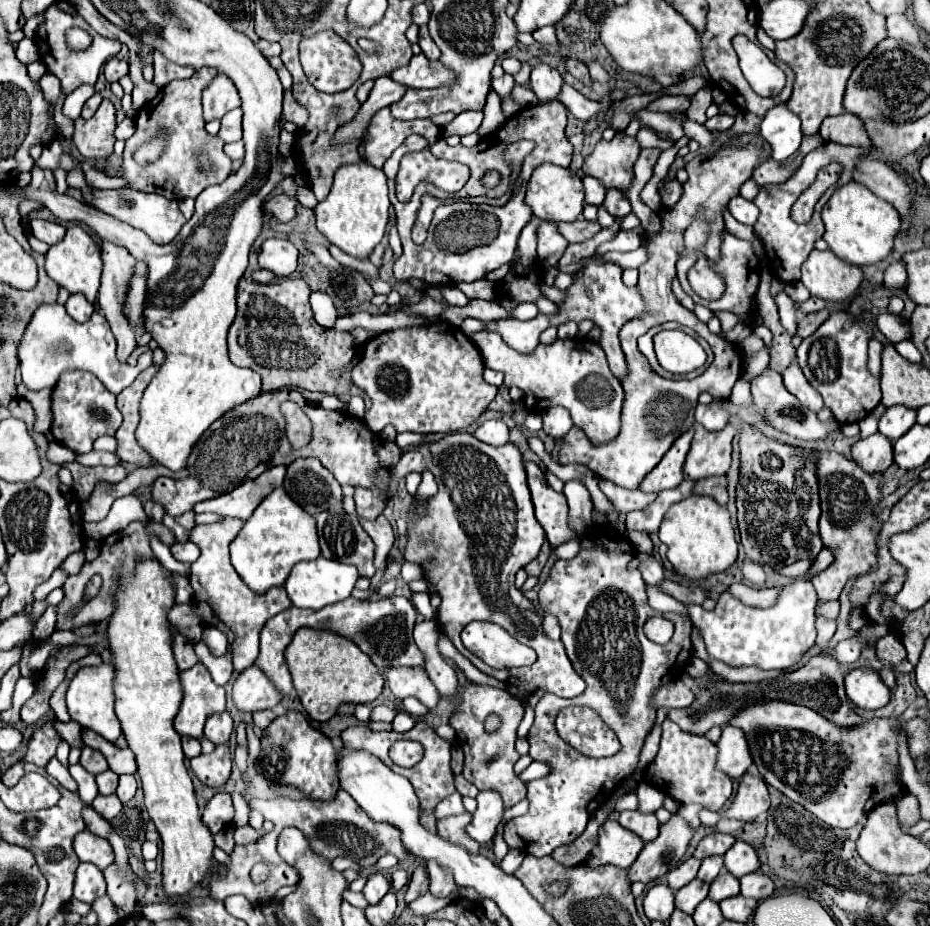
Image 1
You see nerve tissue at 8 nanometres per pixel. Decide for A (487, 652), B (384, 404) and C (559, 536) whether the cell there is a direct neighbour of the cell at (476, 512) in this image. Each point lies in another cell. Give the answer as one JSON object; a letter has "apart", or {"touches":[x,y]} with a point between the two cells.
{"A":{"touches":[506,632]},"B":{"touches":[452,432]},"C":{"touches":[532,501]}}

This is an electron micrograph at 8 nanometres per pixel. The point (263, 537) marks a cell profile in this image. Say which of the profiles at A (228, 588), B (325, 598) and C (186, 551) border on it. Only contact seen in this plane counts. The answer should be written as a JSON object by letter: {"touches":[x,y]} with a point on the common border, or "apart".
{"A":{"touches":[238,573]},"B":{"touches":[299,562]},"C":"apart"}

